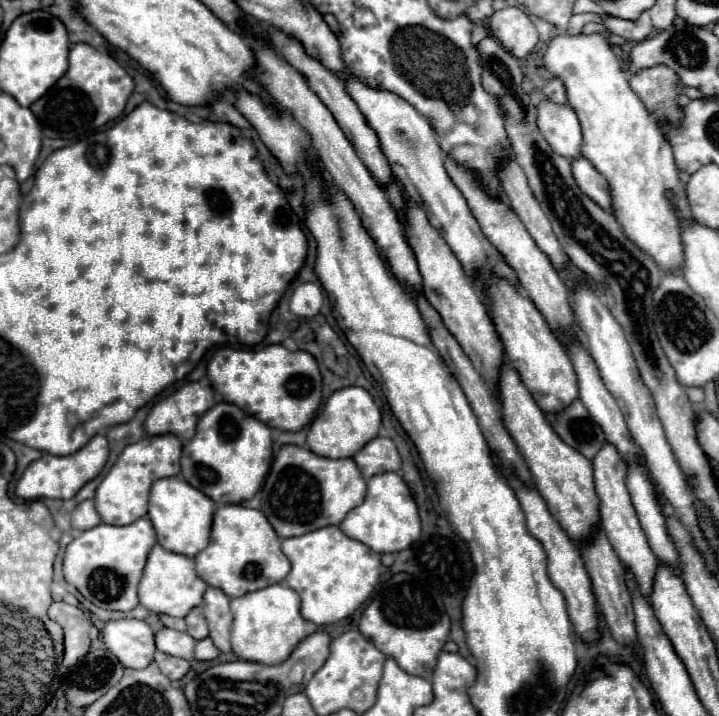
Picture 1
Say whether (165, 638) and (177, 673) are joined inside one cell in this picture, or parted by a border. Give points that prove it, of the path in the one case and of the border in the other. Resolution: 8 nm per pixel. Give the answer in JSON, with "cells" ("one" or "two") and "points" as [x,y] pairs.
{"cells":"two","points":[[157,650],[161,651],[162,653],[167,653],[168,655],[173,655],[174,657],[186,659],[186,661],[190,662]]}

